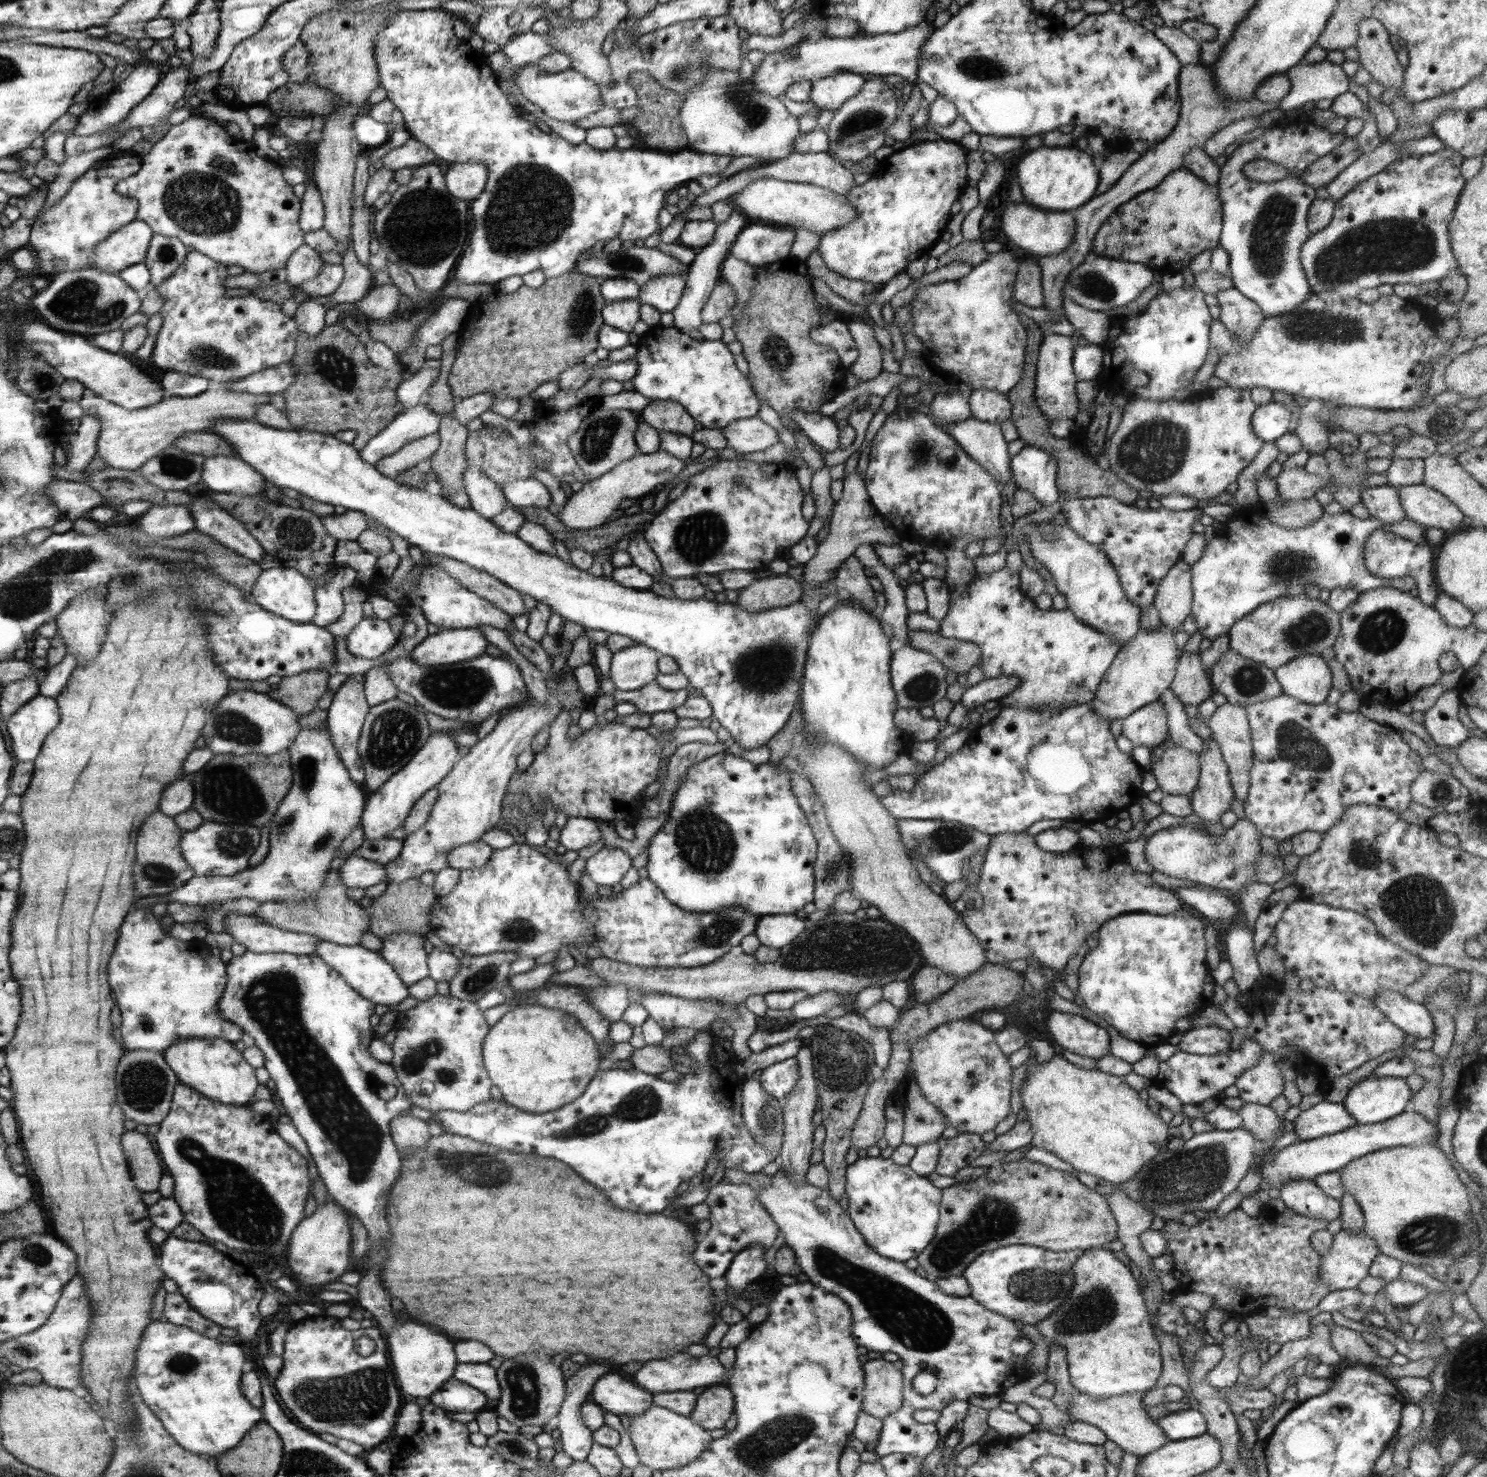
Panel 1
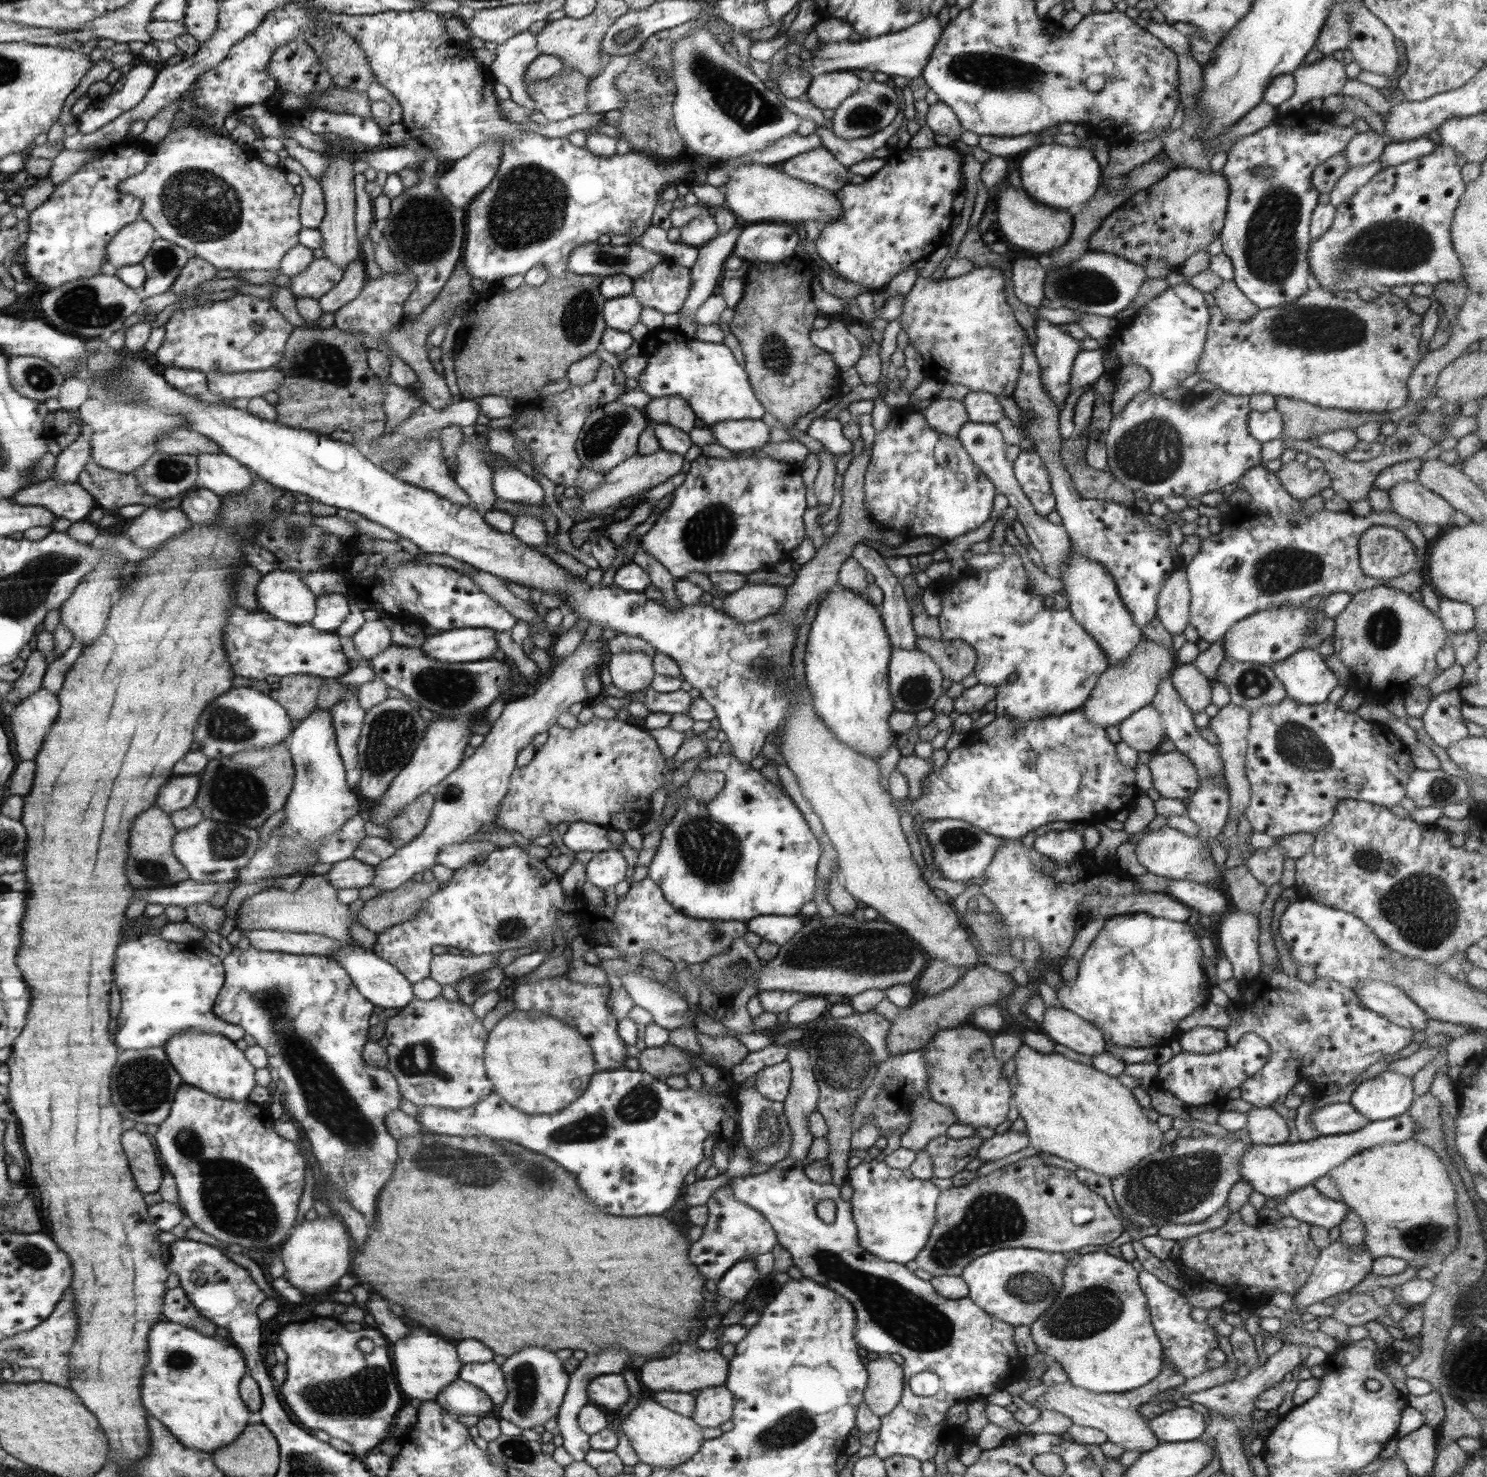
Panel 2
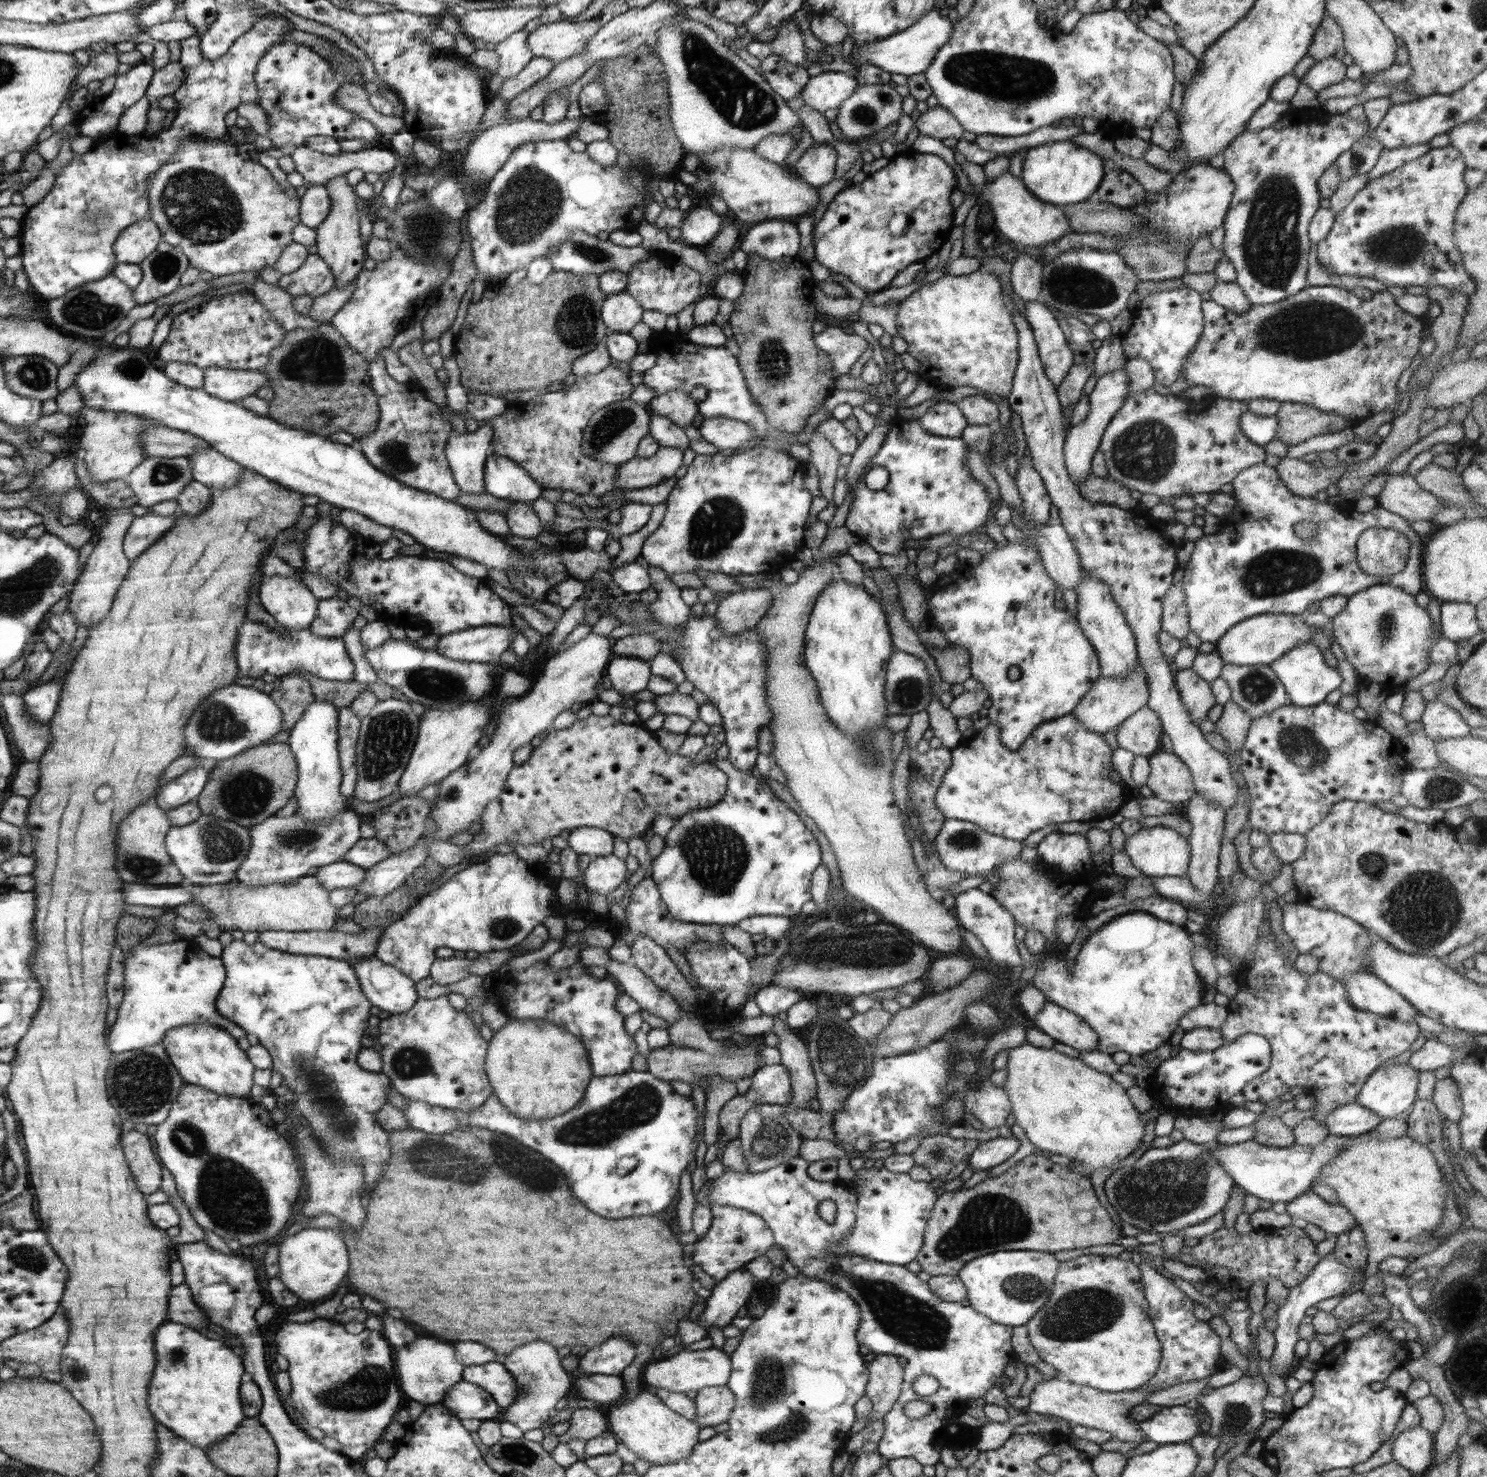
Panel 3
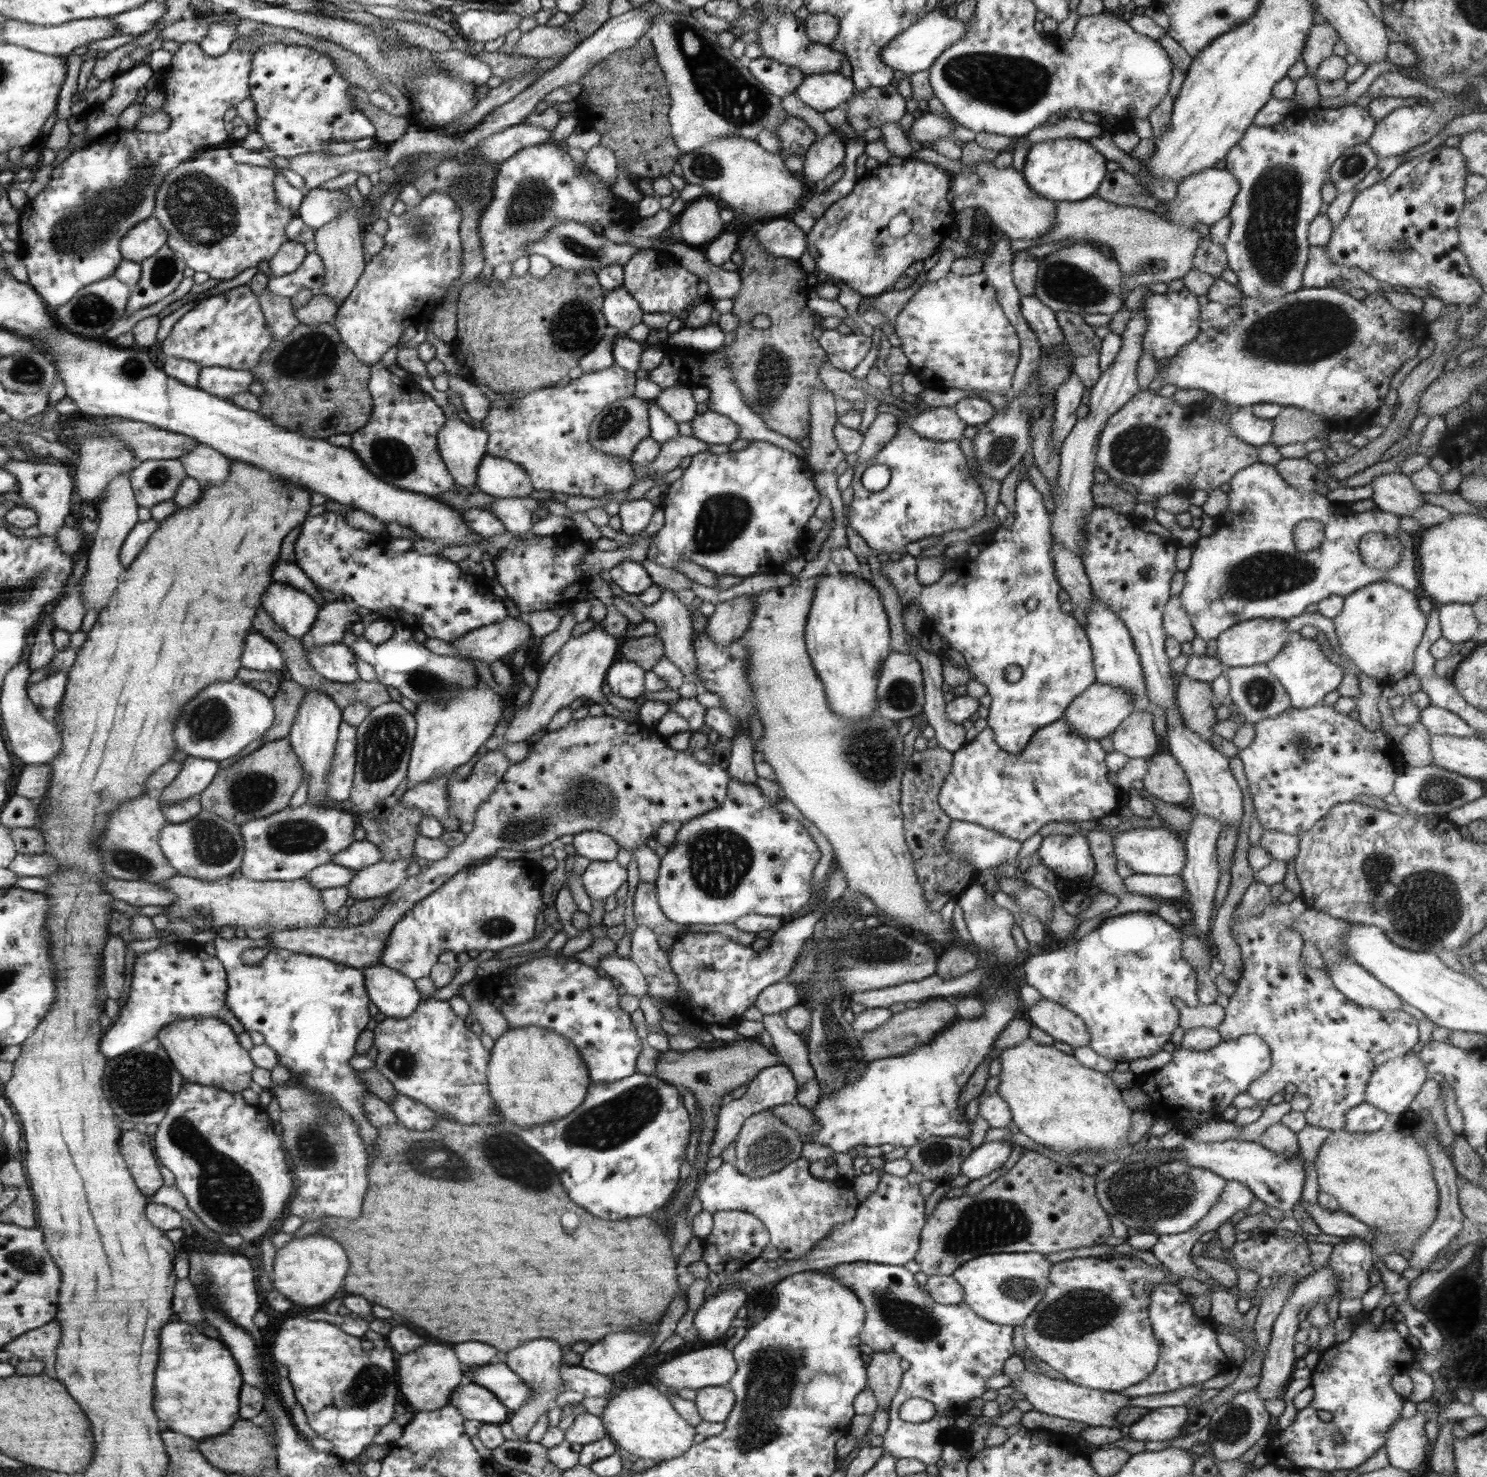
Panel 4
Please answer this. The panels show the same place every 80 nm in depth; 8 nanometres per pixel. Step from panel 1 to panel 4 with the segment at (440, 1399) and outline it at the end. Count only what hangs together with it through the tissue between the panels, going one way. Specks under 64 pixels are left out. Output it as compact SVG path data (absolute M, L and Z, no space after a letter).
M468 1381L458 1387L449 1400L460 1409L466 1421L477 1420L481 1423L502 1424L508 1422L512 1411L502 1404L491 1389Z

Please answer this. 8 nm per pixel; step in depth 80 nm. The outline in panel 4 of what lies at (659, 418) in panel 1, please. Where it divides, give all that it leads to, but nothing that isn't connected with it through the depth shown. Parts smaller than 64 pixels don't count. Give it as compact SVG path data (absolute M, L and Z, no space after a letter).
M685 385L662 389L655 398L655 403L678 424L690 423L700 412L700 404L694 400L692 388Z

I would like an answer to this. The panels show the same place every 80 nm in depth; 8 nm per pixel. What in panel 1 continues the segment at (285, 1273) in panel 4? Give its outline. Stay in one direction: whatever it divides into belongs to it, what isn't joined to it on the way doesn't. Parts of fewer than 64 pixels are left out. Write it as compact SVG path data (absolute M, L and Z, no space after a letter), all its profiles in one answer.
M328 1198L324 1204L316 1207L311 1216L306 1216L290 1236L290 1245L286 1249L286 1254L288 1254L288 1264L292 1268L292 1274L296 1278L295 1282L298 1285L309 1285L339 1280L344 1272L348 1272L349 1264L352 1262L352 1245L349 1211Z

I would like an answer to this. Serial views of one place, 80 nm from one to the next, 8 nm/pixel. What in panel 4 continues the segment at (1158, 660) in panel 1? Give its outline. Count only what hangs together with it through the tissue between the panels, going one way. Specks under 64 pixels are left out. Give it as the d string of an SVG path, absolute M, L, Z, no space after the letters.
M1095 683L1070 703L1062 719L1067 720L1071 731L1076 734L1099 740L1105 736L1110 737L1120 723L1132 714L1132 711L1130 694L1126 690L1110 686L1110 684Z

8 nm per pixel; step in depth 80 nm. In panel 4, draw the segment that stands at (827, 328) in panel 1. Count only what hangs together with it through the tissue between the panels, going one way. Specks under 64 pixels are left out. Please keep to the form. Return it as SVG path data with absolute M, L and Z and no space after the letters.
M823 329L817 341L826 351L829 363L838 370L849 373L864 360L872 348L871 337L861 332L846 334L837 329Z

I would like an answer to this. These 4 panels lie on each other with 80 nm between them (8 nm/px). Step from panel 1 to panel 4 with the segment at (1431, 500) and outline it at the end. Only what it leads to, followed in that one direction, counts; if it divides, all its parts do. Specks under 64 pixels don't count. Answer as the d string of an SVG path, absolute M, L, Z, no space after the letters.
M1399 470L1379 475L1370 485L1373 486L1375 506L1399 517L1412 517L1426 503L1424 493L1416 488L1408 475Z

